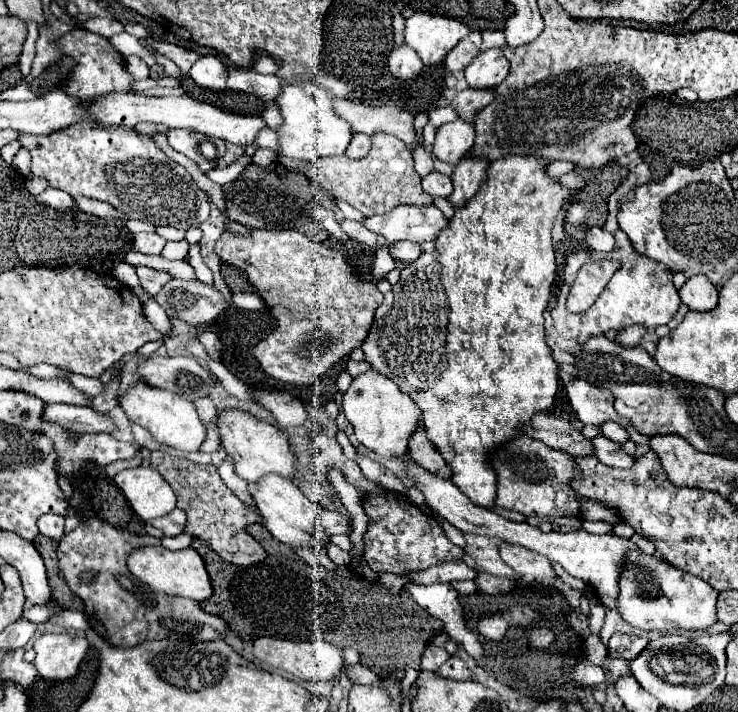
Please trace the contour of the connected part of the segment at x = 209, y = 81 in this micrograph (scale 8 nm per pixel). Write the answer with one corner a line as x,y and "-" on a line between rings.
202,56
190,68
190,78
196,84
210,90
226,88
226,76
228,76
228,70
216,56

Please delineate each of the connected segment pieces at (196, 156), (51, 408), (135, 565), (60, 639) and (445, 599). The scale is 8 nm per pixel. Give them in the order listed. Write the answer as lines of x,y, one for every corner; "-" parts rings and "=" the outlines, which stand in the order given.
172,128
166,132
168,144
182,152
184,156
192,158
202,172
218,168
224,158
224,140
206,138
204,134
192,134
192,130
=
44,404
44,416
62,426
70,432
110,432
112,422
104,416
94,412
88,406
72,406
72,404
=
142,546
136,548
128,554
128,570
142,580
144,584
148,584
152,590
156,592
164,592
170,596
184,596
184,598
192,598
196,602
208,600
212,594
212,584
204,566
204,560
200,558
200,554
194,548
184,548
184,550
166,550
164,546
=
46,632
36,638
34,650
34,666
40,676
50,680
68,680
78,672
78,666
88,652
88,642
84,636
=
408,584
406,590
430,616
440,618
444,622
446,634
458,644
462,642
462,648
470,658
474,660
484,658
482,642
478,640
478,634
474,634
466,626
464,610
458,602
458,592
452,588
452,584
430,584
430,586

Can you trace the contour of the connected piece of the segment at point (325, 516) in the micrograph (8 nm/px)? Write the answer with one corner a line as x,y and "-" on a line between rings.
320,510
318,526
320,526
322,532
326,532
330,536
332,534
350,534
352,532
348,516
344,516
340,512
334,512
334,510

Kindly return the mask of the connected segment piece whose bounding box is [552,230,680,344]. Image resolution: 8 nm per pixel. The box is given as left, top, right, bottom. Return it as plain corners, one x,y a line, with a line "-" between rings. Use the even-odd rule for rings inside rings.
622,230
614,232
614,240
616,240
616,250
612,250
610,254
602,254
602,252
594,252
594,250
580,250
566,258
564,282
560,286
558,304
552,308
552,318
554,318
554,328
564,338
572,338
578,344
586,342
586,338
590,338
590,336
606,334
608,330
622,330
630,324
642,324
646,328
656,328
660,324
668,324
680,306
680,296
672,284
672,272
666,266
662,266
660,262
642,258
640,254
636,254
628,236
-
596,258
616,258
622,262
622,268
612,276
612,280
606,284
604,292
600,294
600,298
596,300
596,304
590,310
586,310
582,314
570,314
566,310
566,298
568,298
570,286
576,278
576,272
580,270
582,264
596,260

